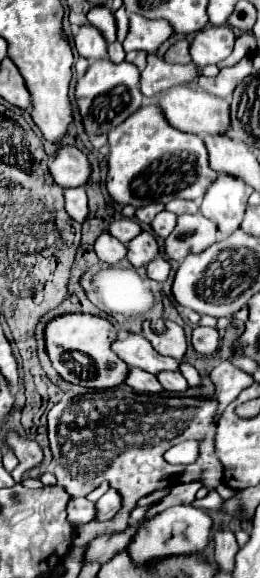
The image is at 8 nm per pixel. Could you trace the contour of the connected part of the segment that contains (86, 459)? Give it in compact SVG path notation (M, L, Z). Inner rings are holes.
M124 385L76 395L56 403L48 413L48 437L58 485L62 485L70 497L82 497L108 481L122 497L122 507L110 521L90 523L84 525L84 529L74 531L74 545L84 547L102 533L118 533L118 529L126 529L126 525L130 525L130 513L136 509L138 501L158 489L168 489L170 485L194 479L216 489L224 475L222 461L218 461L214 449L216 409L218 399L214 395L164 397L134 393ZM186 439L198 439L198 459L192 465L168 465L162 459L164 451Z

